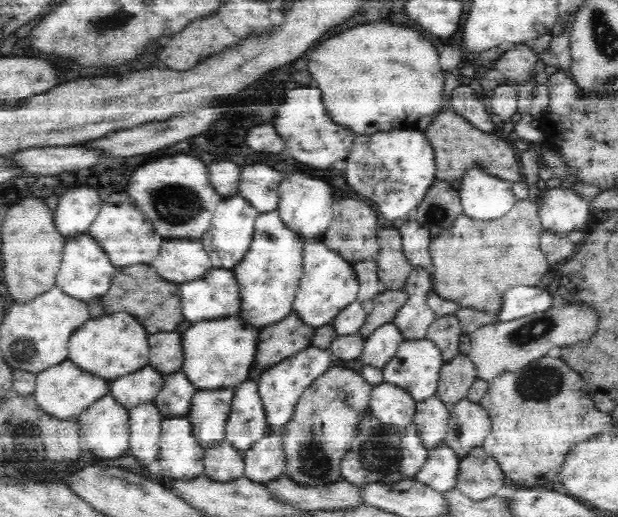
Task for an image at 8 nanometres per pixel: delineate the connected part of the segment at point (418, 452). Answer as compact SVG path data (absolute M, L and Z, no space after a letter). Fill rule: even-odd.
M413 424L407 425L407 431L401 439L402 461L399 472L403 478L415 478L420 467L424 465L428 457L422 438L419 437L418 427Z

